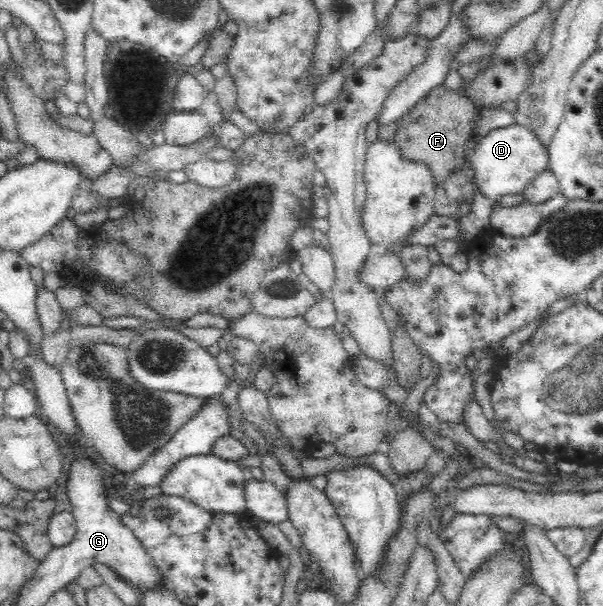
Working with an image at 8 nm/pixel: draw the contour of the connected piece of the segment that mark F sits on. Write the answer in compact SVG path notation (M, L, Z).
M443 84L432 88L415 106L398 121L393 145L405 160L425 163L434 178L434 186L443 184L453 172L462 170L465 163L466 143L473 134L479 108L463 88L448 90Z

